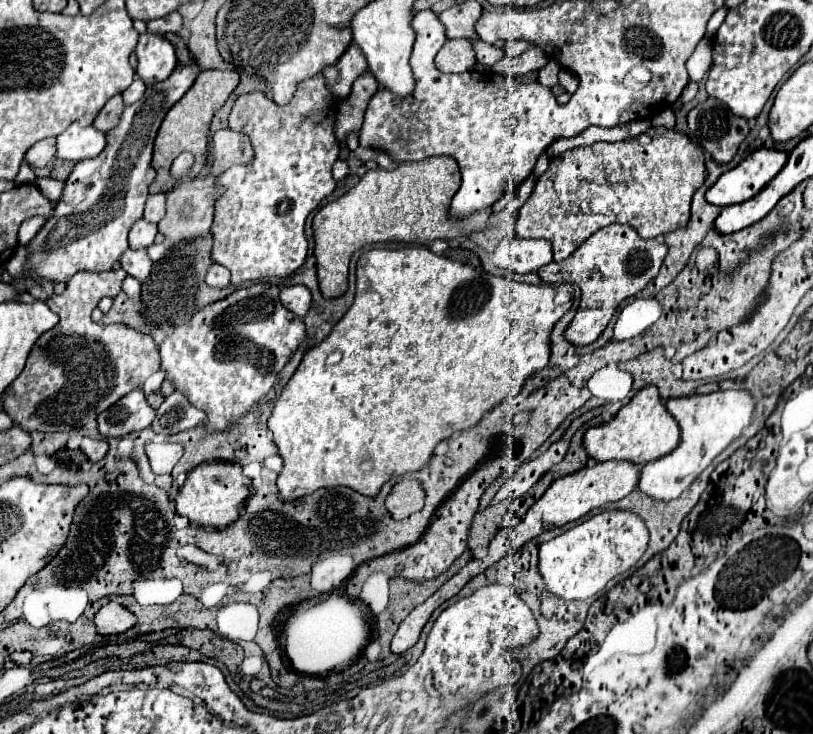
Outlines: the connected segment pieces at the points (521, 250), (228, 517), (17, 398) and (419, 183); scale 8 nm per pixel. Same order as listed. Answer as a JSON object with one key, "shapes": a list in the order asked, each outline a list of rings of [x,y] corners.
{"shapes":[[[[504,238],[498,244],[492,256],[492,262],[498,268],[504,268],[516,274],[528,274],[552,262],[552,248],[550,248],[550,242],[546,240]]],[[[206,462],[202,466],[196,466],[188,474],[174,502],[176,512],[180,516],[186,516],[190,524],[222,530],[234,524],[234,520],[238,520],[240,508],[248,496],[250,496],[250,478],[242,474],[242,468],[236,462]]],[[[118,270],[108,272],[78,272],[68,284],[62,294],[54,294],[46,300],[52,312],[60,316],[60,322],[44,332],[34,348],[30,350],[30,356],[26,360],[26,366],[22,374],[6,388],[4,396],[4,410],[10,414],[10,418],[26,432],[68,432],[72,428],[82,426],[84,420],[94,420],[102,410],[110,408],[114,402],[118,402],[124,394],[132,392],[134,388],[142,388],[144,380],[154,374],[160,368],[160,356],[156,342],[142,332],[136,332],[134,328],[126,324],[96,324],[90,314],[104,296],[116,296],[122,290],[122,282],[128,274]]],[[[430,156],[420,162],[402,162],[396,170],[368,170],[360,182],[342,198],[326,204],[314,216],[314,256],[320,292],[326,300],[338,298],[348,290],[350,256],[374,242],[408,242],[432,246],[436,240],[452,242],[462,236],[480,232],[488,216],[476,212],[464,220],[450,220],[448,206],[460,188],[460,168],[450,156]]]]}

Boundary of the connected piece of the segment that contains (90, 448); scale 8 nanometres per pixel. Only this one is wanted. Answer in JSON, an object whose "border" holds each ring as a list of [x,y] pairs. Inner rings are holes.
{"border":[[[82,438],[80,450],[88,456],[90,462],[100,462],[108,452],[108,442],[106,440],[94,440],[94,438]]]}

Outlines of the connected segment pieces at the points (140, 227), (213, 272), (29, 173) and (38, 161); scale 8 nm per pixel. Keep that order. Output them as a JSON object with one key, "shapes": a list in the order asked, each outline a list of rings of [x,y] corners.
{"shapes":[[[[138,220],[138,224],[134,224],[130,230],[130,238],[128,238],[130,248],[132,250],[144,250],[144,248],[152,246],[156,232],[158,232],[156,224],[150,224],[146,220]]],[[[212,264],[206,274],[206,284],[214,288],[226,288],[230,284],[230,270],[220,264]]],[[[22,162],[22,166],[20,166],[20,172],[18,172],[18,176],[16,176],[16,184],[34,184],[34,180],[36,180],[36,176],[34,176],[34,170],[26,164],[26,162]]],[[[44,138],[40,142],[36,142],[24,156],[24,160],[32,166],[32,168],[44,168],[50,164],[50,160],[56,154],[56,138]]]]}

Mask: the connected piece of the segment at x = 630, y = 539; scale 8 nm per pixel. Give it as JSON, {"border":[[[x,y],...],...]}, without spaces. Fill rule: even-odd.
{"border":[[[608,510],[566,530],[540,546],[538,572],[546,592],[564,600],[586,600],[598,594],[614,576],[634,566],[648,546],[648,530],[640,516],[632,512]],[[550,544],[550,550],[548,550]]]}

